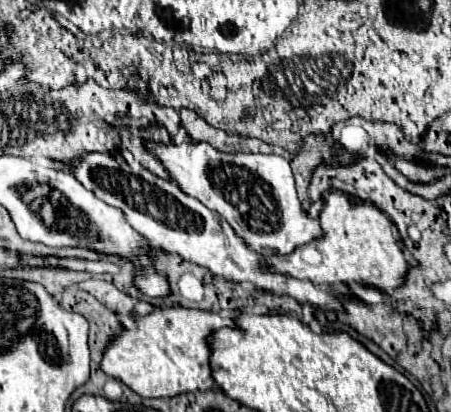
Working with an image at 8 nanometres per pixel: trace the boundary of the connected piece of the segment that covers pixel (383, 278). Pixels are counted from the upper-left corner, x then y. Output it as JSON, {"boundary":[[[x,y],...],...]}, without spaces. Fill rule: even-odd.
{"boundary":[[[329,193],[329,197],[325,197],[319,221],[321,229],[325,229],[325,237],[295,249],[289,257],[269,257],[281,273],[289,273],[291,277],[307,279],[325,287],[359,283],[375,287],[383,293],[391,293],[405,283],[409,263],[399,247],[395,227],[383,211],[373,205],[353,207],[343,193]],[[375,271],[379,275],[375,275]]]}

